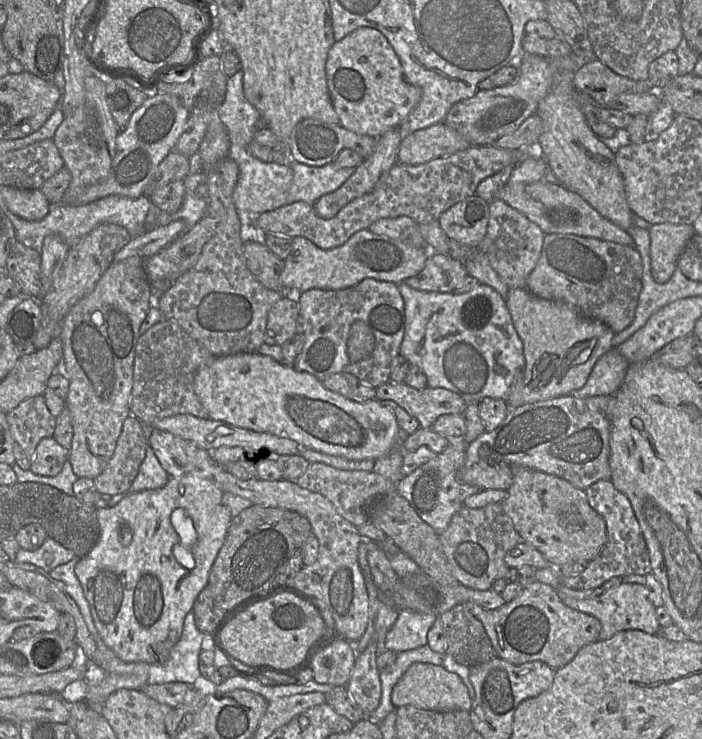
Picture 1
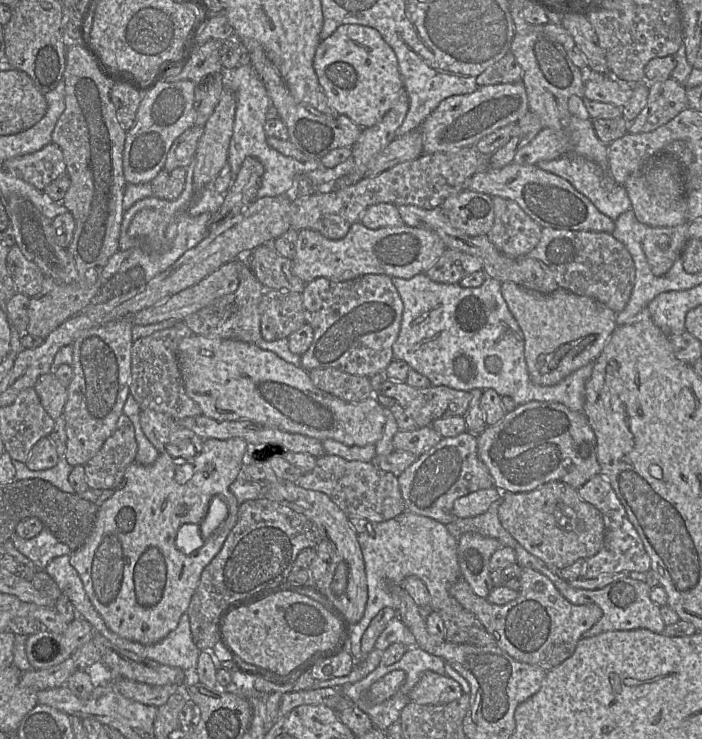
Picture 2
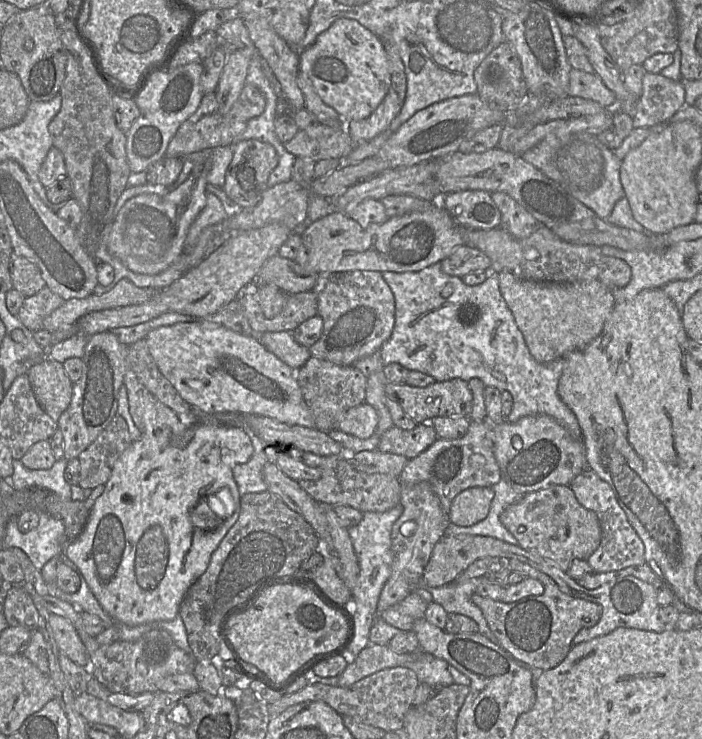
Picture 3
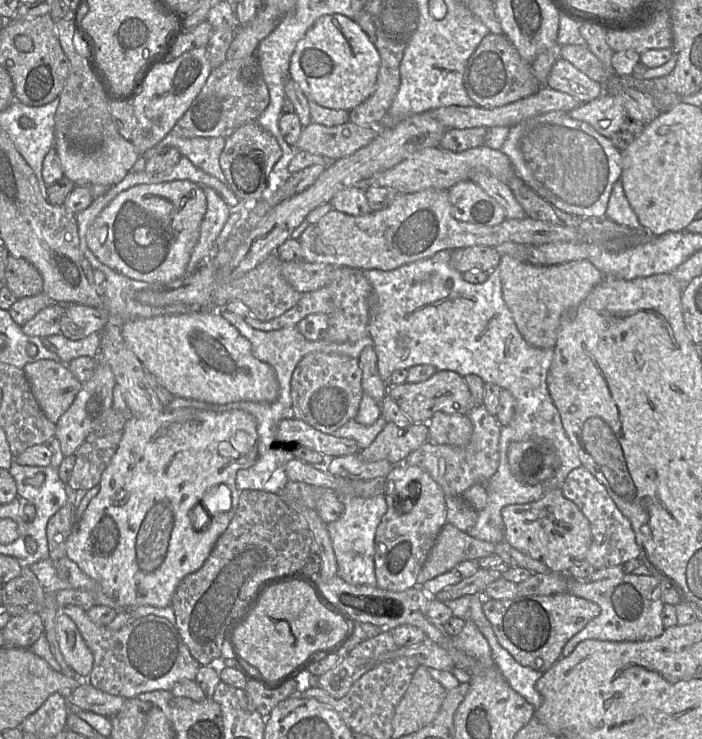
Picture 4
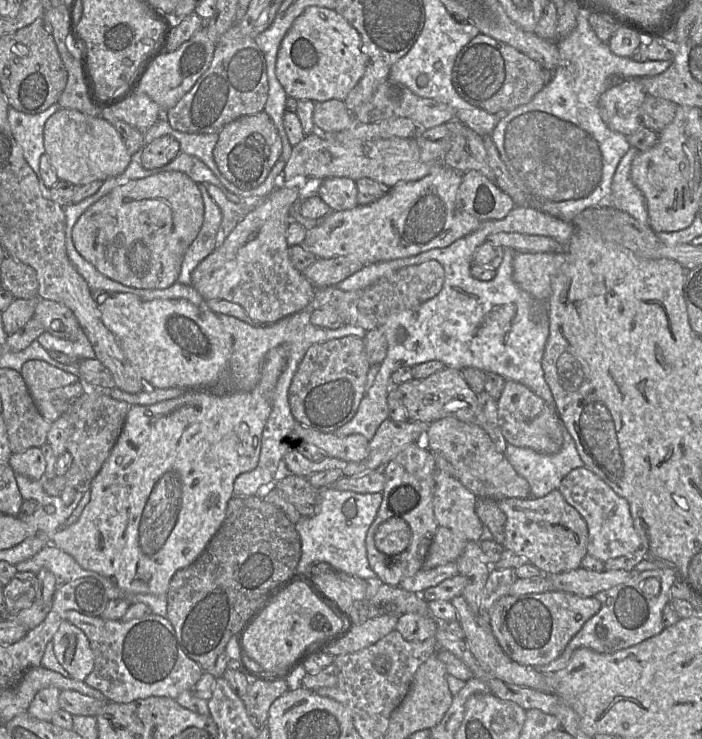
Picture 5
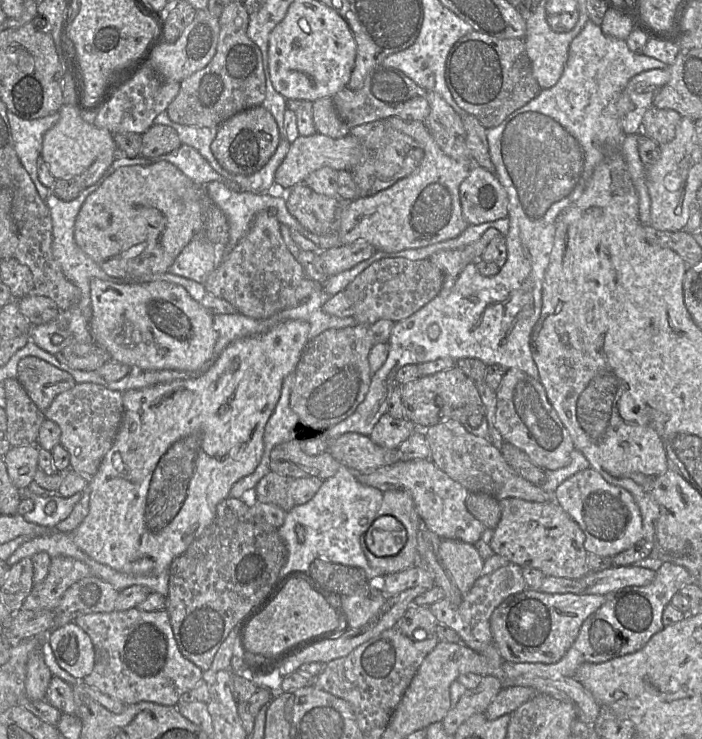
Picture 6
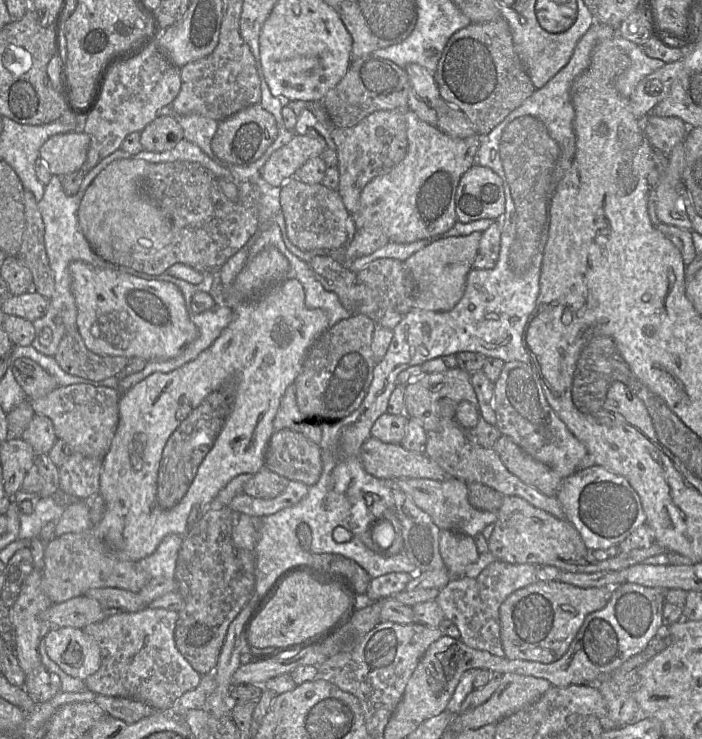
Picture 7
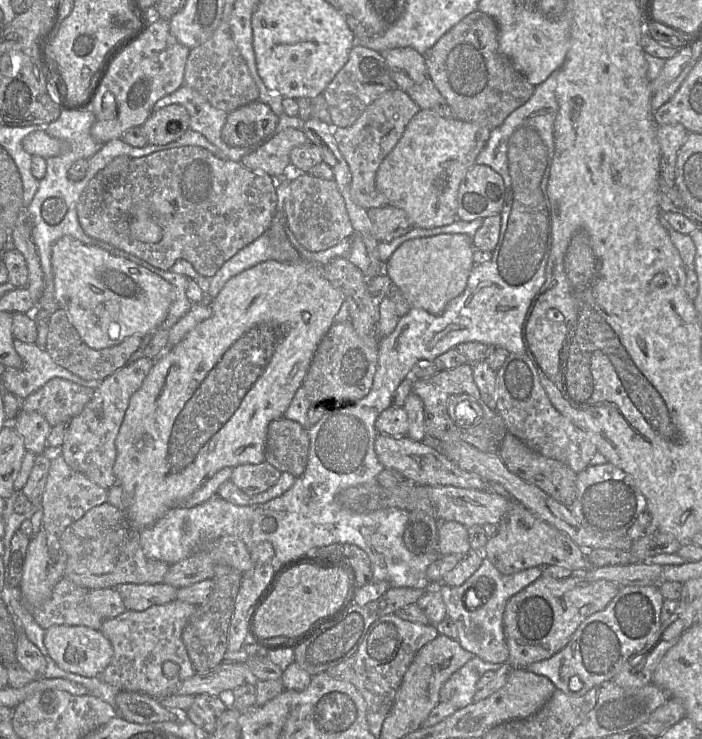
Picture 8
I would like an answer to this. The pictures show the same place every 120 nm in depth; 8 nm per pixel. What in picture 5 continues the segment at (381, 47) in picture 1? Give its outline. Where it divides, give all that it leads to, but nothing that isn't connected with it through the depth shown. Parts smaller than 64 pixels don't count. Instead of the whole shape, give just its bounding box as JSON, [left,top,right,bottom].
[276,6,366,102]

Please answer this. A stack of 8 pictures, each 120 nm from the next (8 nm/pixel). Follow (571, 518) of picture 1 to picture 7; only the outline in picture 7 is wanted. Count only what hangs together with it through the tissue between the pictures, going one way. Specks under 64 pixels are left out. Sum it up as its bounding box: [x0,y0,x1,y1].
[488,496,668,573]

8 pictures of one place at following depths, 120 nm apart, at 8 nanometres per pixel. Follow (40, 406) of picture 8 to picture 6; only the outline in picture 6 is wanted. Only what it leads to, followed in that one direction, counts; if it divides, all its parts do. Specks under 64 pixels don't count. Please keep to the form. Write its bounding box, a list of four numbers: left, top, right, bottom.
[44,383,123,480]

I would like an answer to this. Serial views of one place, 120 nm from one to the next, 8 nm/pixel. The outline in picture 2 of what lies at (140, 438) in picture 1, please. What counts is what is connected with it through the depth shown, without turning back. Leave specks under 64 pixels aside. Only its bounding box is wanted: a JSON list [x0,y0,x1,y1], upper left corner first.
[84,414,137,488]

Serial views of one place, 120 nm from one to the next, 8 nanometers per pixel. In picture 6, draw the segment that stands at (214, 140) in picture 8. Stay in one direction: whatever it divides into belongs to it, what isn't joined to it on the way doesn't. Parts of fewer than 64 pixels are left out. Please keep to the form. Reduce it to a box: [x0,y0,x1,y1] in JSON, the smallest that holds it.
[153,111,230,179]

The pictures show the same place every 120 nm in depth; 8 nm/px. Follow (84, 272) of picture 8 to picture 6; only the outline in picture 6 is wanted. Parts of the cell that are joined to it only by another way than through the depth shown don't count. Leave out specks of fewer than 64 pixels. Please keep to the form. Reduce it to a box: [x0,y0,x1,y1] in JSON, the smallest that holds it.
[89,278,217,371]

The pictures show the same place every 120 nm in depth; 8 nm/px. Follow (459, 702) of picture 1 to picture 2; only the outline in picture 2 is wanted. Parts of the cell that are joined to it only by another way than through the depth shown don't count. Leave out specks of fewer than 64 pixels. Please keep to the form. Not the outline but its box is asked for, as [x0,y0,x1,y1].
[409,671,463,705]

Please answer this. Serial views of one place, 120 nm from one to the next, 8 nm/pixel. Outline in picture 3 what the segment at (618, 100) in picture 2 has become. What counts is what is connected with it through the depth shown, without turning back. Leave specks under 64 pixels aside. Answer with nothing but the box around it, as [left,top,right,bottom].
[568,68,618,109]

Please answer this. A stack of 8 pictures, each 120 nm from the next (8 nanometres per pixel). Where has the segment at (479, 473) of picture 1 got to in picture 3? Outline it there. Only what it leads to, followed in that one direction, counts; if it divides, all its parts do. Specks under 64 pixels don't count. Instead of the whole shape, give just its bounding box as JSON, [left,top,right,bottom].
[492,415,588,494]

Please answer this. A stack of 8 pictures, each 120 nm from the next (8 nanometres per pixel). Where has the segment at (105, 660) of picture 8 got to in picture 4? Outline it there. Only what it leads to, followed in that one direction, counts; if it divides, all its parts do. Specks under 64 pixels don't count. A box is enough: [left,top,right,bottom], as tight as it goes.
[56,614,94,680]

